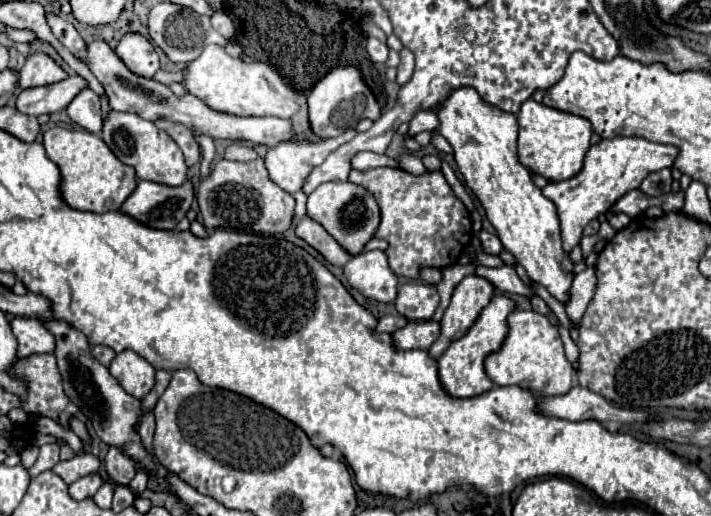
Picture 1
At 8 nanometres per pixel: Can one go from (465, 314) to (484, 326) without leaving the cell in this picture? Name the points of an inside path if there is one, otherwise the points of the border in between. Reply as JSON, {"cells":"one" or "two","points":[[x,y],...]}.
{"cells":"two","points":[[437,359],[450,347],[454,340],[458,340],[458,338],[466,334],[494,295]]}

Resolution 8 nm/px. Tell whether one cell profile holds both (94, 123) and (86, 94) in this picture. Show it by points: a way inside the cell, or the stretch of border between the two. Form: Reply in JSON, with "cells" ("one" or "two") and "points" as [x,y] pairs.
{"cells":"one","points":[[91,120]]}

